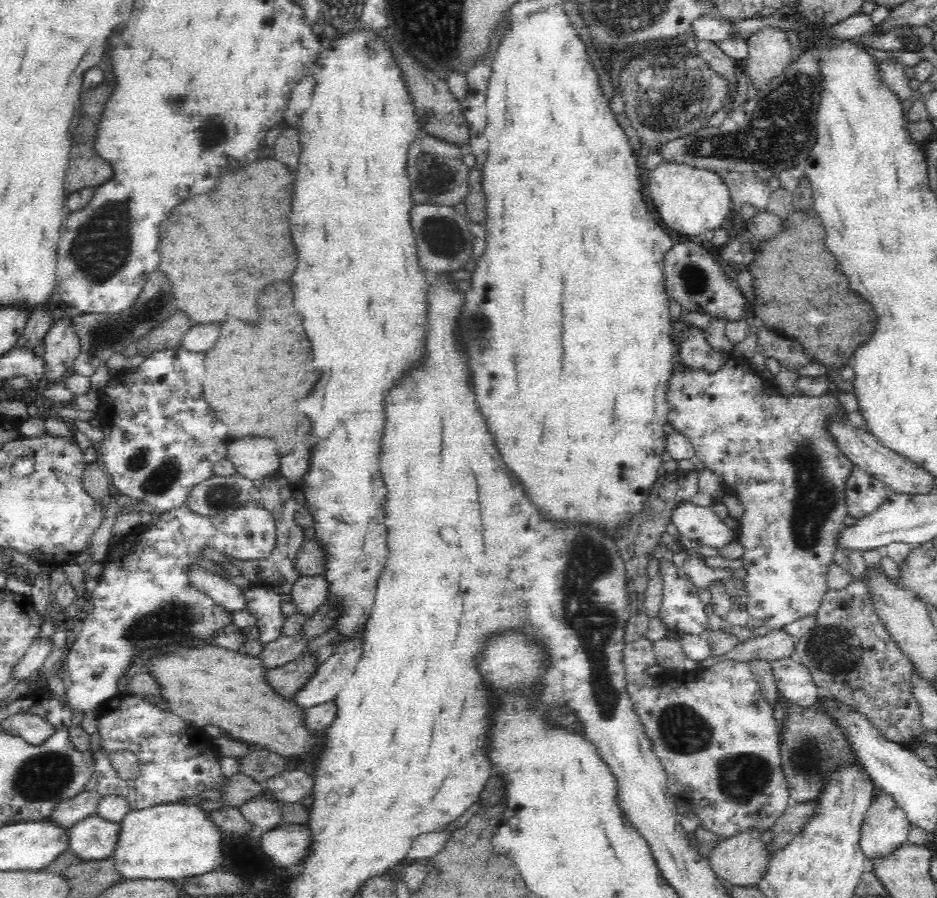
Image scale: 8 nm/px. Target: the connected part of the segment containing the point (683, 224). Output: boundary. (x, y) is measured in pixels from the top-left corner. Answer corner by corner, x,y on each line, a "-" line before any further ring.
663,160
647,178
650,198
659,217
667,227
689,238
702,238
707,230
727,226
732,212
728,185
724,178
712,169

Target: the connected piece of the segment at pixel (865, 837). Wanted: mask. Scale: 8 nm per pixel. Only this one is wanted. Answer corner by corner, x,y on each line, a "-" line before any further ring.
886,793
873,798
862,824
859,847
867,868
876,858
888,858
908,841
911,823
905,812

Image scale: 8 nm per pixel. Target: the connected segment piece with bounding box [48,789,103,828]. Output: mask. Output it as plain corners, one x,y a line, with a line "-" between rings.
85,789
78,796
74,796
74,798
62,800
48,820
57,822
59,826
73,828
84,818
96,813
98,802
102,800
102,797
96,791
92,792

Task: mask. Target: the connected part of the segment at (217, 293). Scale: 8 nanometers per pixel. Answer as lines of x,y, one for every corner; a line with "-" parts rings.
278,160
240,162
238,168
228,172
220,182
220,190
188,198
171,210
160,230
160,268
168,272
174,286
176,310
188,312
194,322
224,322
232,312
240,314
242,320
258,320
258,300
262,300
262,292
266,292
270,284
278,284
278,280
290,280
294,274
296,252
294,240
290,240
292,184
294,172

